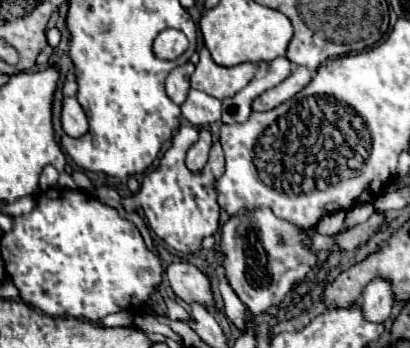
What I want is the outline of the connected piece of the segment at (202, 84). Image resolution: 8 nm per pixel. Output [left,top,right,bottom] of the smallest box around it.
[190,49,256,99]

